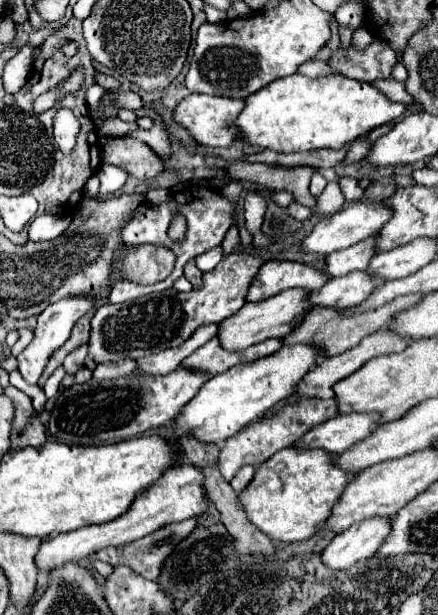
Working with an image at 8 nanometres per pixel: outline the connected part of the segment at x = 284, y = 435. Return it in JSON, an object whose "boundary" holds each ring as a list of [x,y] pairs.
{"boundary":[[[309,399],[309,401],[299,401],[295,405],[287,405],[285,409],[279,409],[279,413],[273,413],[271,417],[263,417],[257,423],[251,423],[249,427],[245,427],[241,433],[229,437],[219,453],[219,471],[221,475],[231,481],[231,477],[243,467],[243,465],[259,465],[263,461],[267,461],[269,457],[273,457],[279,449],[291,447],[299,437],[303,437],[303,433],[307,433],[307,429],[319,425],[321,421],[327,421],[331,417],[337,415],[337,405],[335,399],[327,399],[327,401],[319,401],[319,399]]]}

